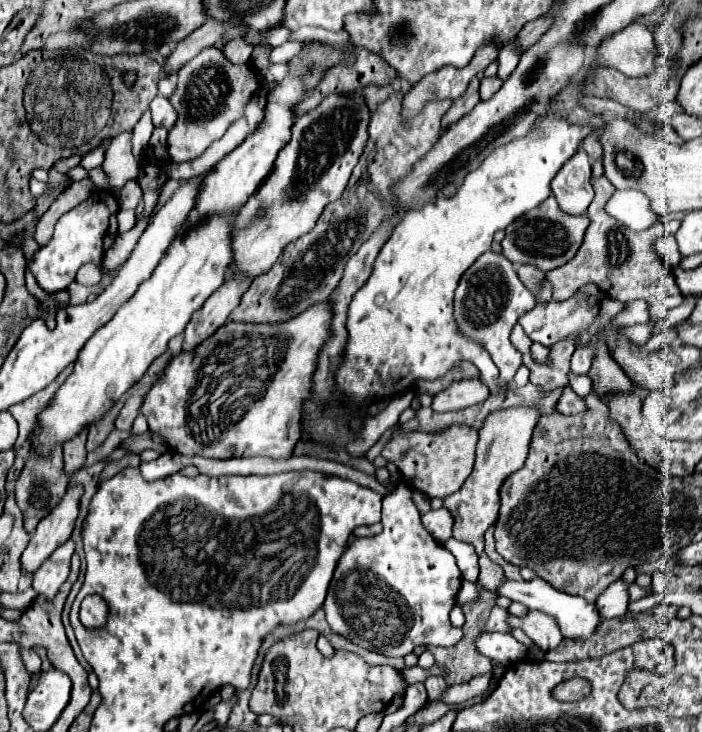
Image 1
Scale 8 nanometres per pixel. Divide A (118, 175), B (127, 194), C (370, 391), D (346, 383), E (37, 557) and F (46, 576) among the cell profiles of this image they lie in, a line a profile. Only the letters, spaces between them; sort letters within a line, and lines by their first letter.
A
B
C D
E
F

